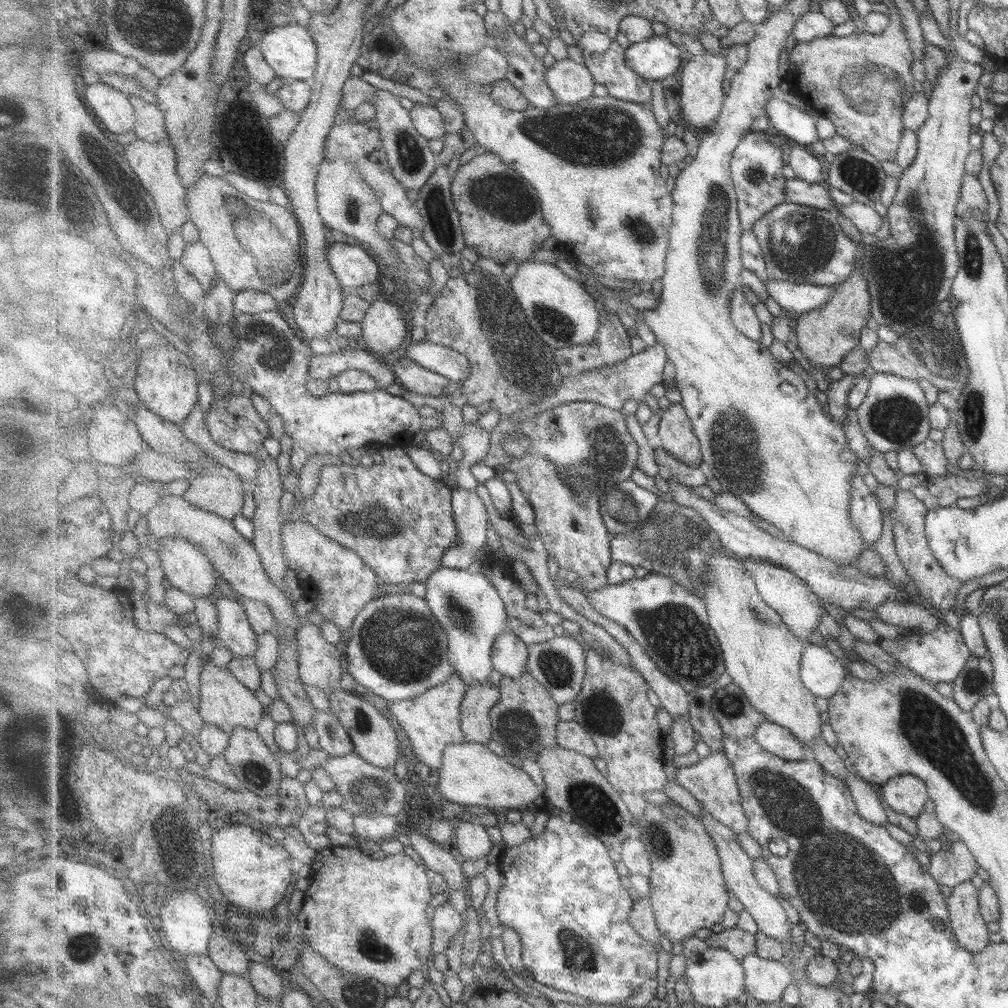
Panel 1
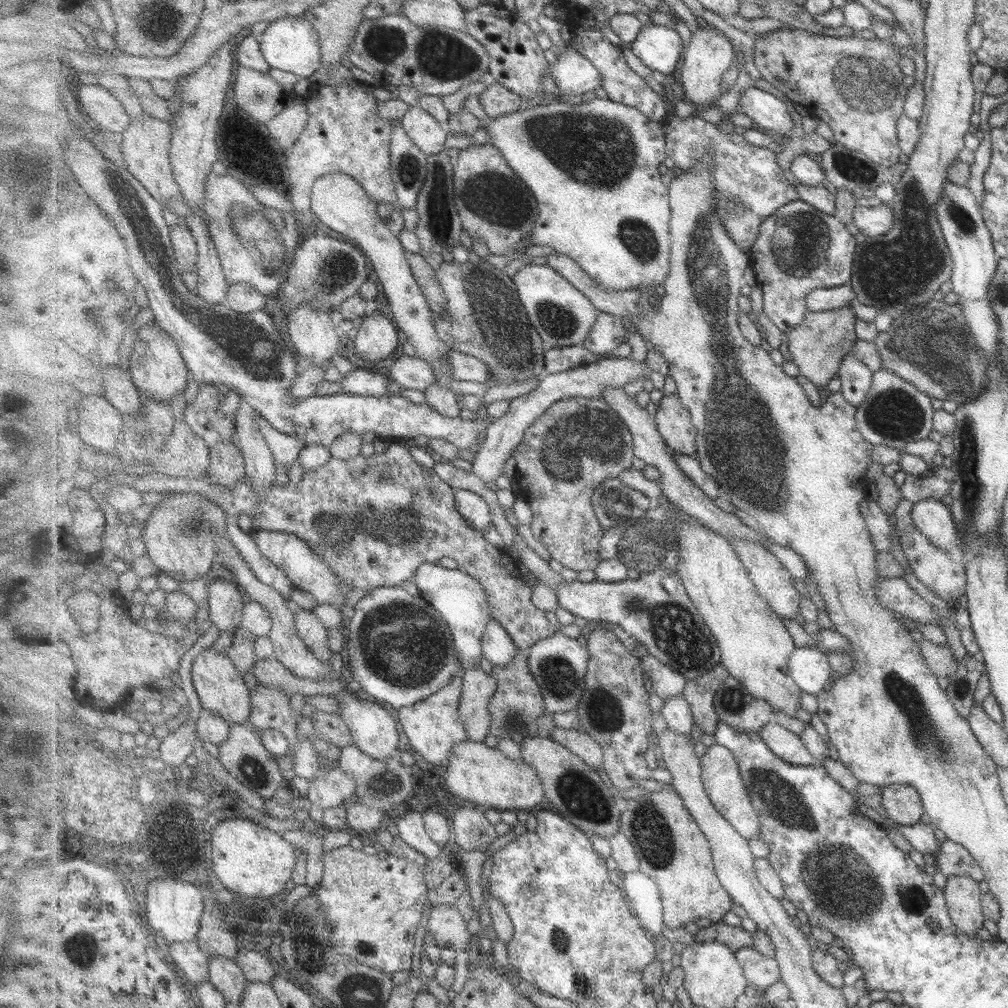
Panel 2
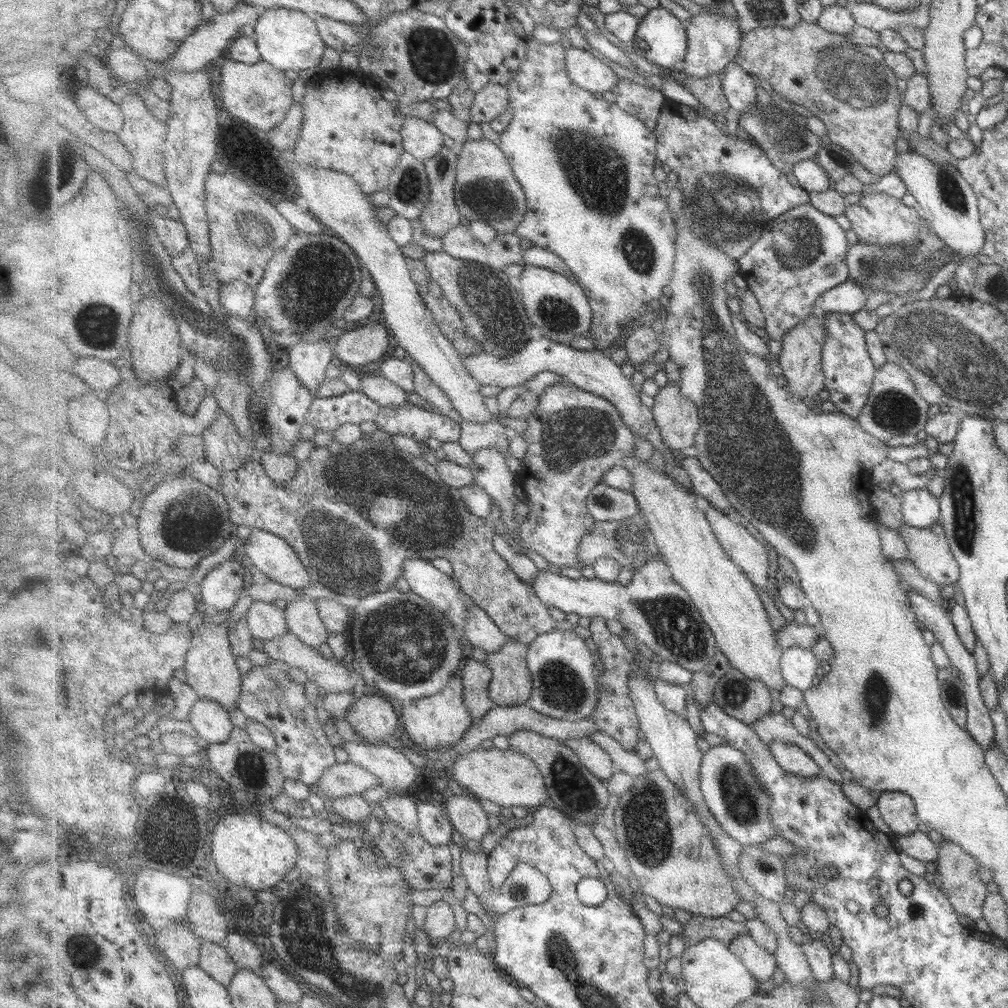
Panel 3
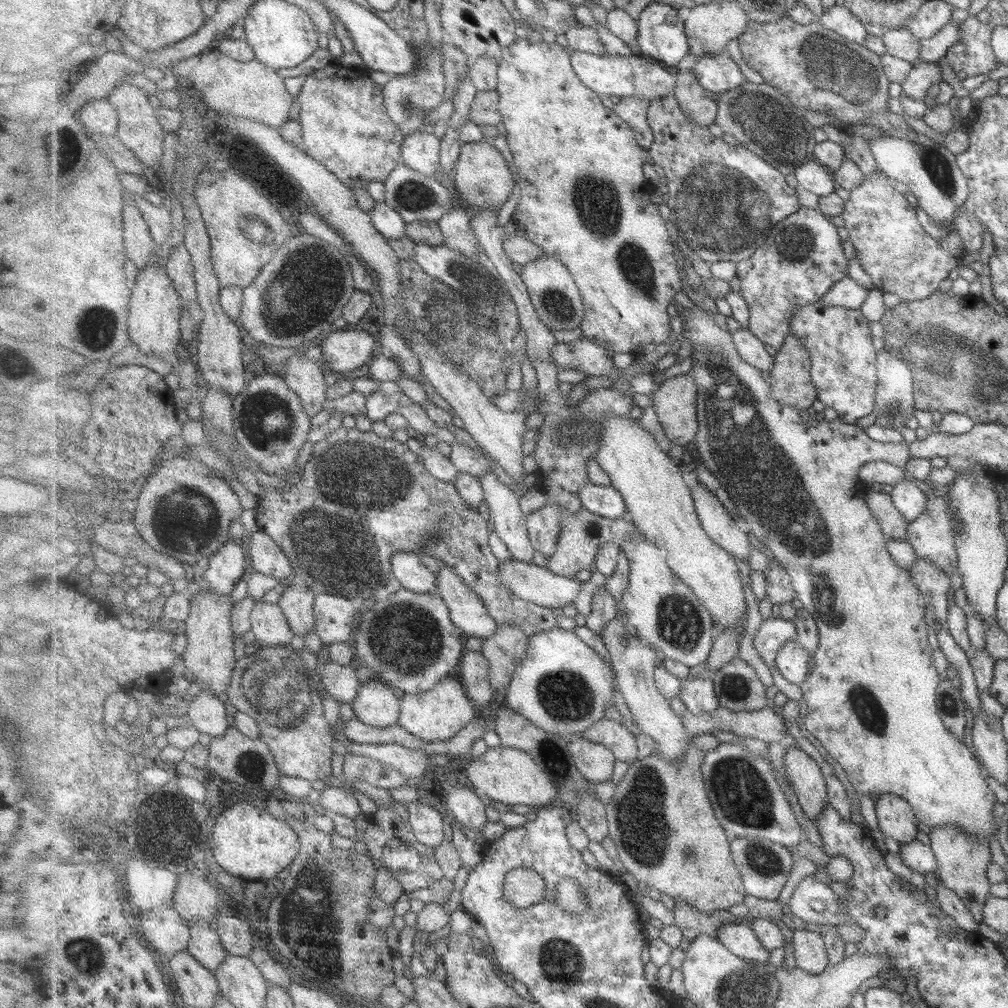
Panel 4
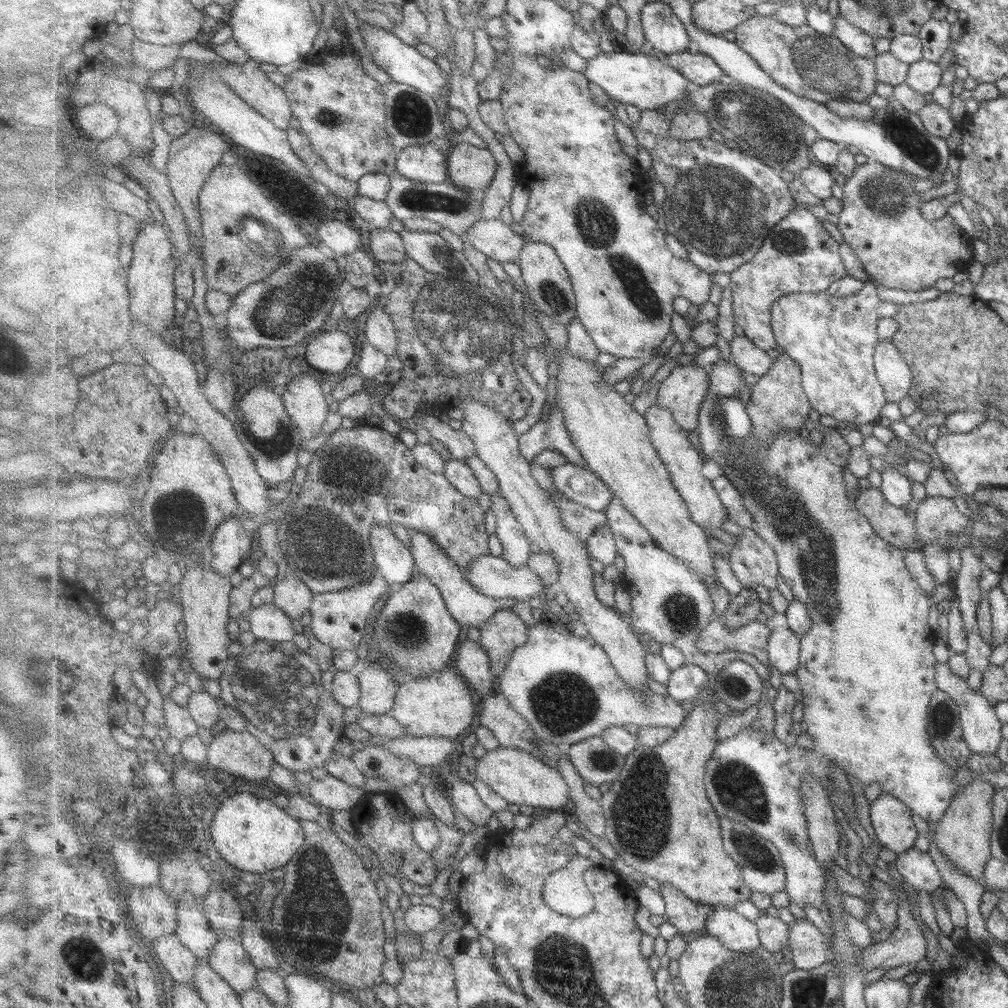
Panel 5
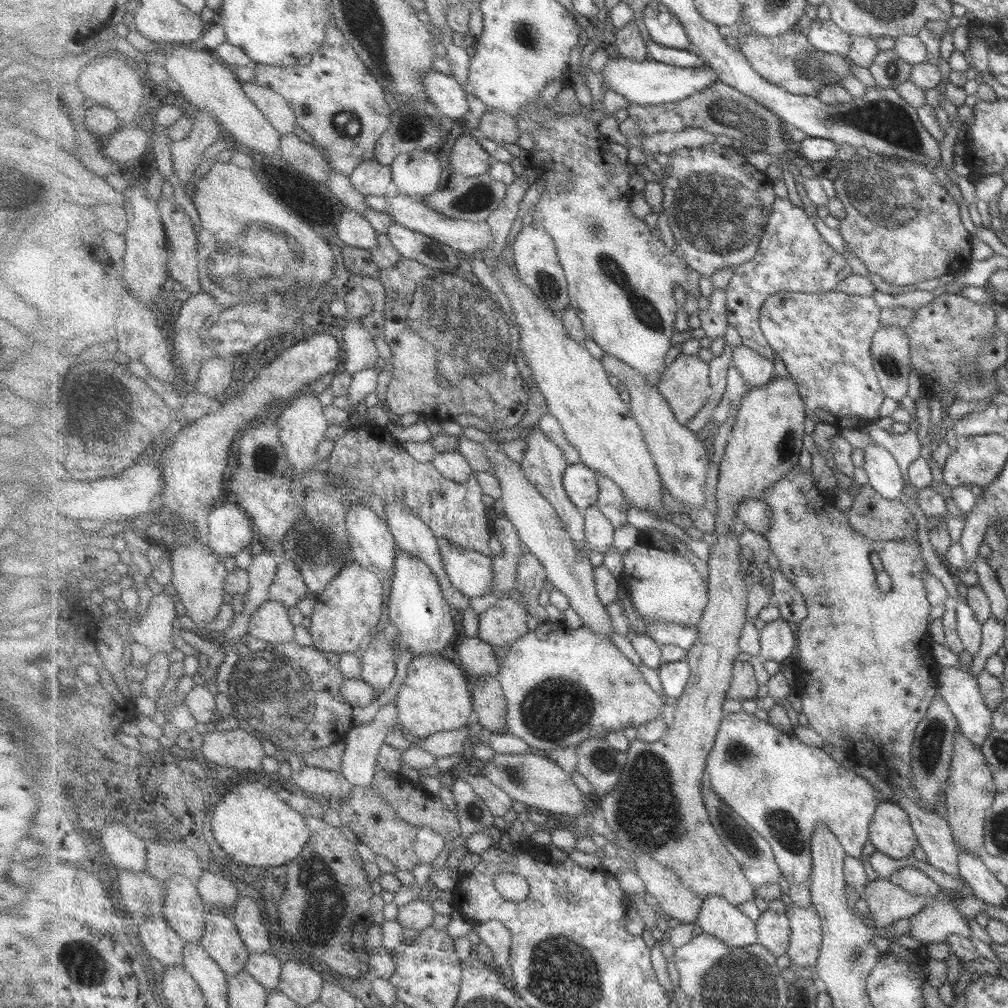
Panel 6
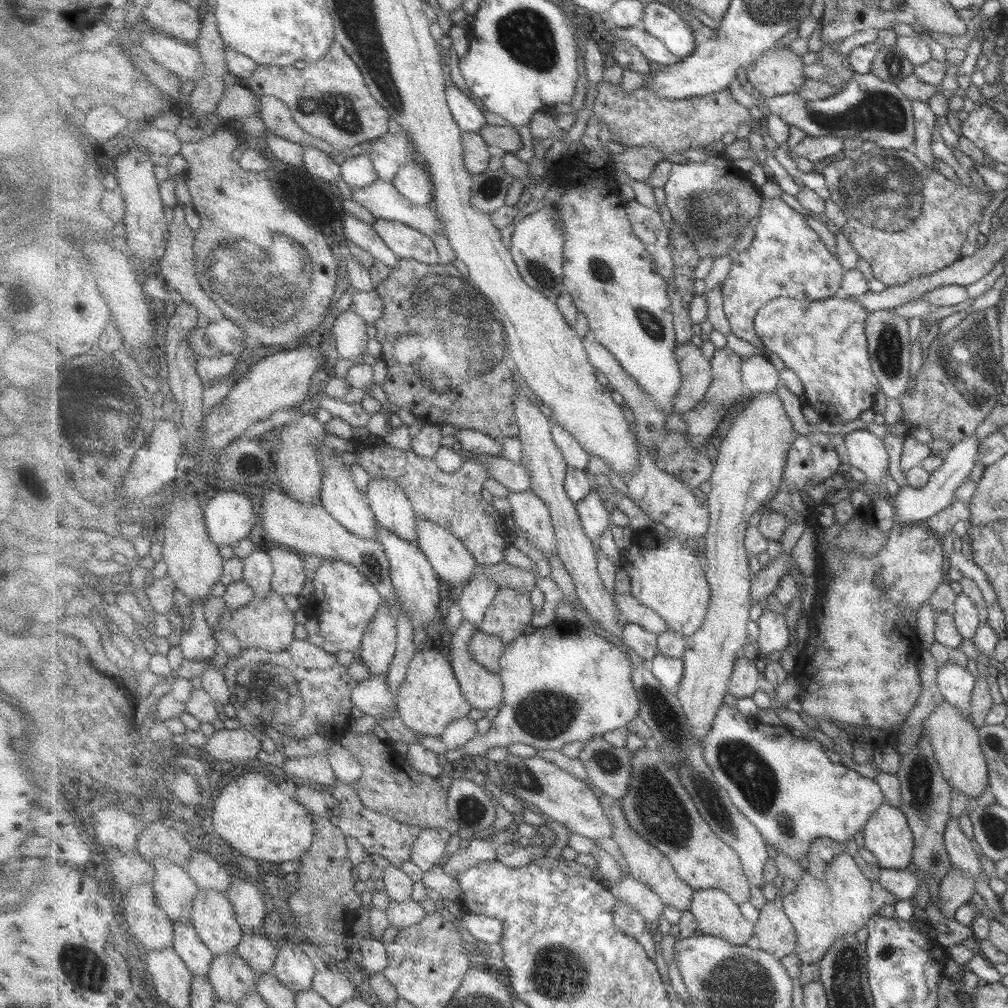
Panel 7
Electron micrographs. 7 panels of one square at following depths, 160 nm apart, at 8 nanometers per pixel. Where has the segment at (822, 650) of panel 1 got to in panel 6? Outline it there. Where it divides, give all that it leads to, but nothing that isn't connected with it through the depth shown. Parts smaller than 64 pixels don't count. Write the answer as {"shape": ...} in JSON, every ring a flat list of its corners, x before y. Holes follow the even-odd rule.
{"shape":[[781,616,765,623,760,630,761,659,773,660,780,664,787,663,787,658,795,650,795,634,790,622]]}

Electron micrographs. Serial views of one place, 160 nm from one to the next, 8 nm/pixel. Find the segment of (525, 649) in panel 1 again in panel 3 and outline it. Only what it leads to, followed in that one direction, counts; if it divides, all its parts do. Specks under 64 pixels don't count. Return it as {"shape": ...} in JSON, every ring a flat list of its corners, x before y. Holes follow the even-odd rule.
{"shape":[[479,606,471,608,465,632,467,640,474,648,485,650,488,654,499,652,509,639,487,614,486,609]]}

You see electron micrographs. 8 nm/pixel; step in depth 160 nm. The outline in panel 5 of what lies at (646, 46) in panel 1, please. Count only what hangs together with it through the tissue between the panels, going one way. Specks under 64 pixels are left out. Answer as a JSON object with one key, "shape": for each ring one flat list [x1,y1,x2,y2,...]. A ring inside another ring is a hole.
{"shape":[[650,2,642,12,646,41,655,50,669,56,687,52,691,44,686,25,665,2]]}

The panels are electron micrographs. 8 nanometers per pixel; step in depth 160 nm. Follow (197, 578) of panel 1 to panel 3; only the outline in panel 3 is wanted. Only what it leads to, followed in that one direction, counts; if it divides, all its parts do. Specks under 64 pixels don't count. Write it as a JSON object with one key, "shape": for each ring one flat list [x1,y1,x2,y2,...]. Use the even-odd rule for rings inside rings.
{"shape":[[183,474,159,483,142,501,137,527,145,554,169,566,192,571,205,556,219,550,230,536,232,522,226,497,190,476]]}

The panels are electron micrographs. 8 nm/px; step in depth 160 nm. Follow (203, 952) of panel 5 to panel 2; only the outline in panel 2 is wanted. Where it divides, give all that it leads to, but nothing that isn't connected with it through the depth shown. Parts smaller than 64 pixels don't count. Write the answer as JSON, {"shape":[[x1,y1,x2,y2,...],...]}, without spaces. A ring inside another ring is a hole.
{"shape":[[211,956,210,981,223,993,231,1004,241,1005,248,980,235,959]]}

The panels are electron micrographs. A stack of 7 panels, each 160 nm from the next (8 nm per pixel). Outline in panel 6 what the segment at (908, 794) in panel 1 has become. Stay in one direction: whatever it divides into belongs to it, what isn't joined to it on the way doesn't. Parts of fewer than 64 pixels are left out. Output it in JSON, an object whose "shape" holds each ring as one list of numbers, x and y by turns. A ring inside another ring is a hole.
{"shape":[[884,801,875,812,870,827,870,841,878,852,891,859,912,856,918,838,907,810,898,804]]}

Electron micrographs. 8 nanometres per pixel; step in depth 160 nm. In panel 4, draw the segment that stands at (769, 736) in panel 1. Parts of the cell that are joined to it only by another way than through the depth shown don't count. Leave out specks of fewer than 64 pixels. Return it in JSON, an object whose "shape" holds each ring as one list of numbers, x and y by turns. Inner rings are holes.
{"shape":[[796,745,786,750,783,759,786,778,790,780,804,814,815,824,829,806,821,766]]}

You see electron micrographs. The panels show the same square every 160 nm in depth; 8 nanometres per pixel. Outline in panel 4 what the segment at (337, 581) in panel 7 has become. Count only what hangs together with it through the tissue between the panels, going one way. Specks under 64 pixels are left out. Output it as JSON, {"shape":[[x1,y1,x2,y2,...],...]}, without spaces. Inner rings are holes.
{"shape":[[317,594,314,615,315,633,325,645,353,643,353,634,357,630,357,610,349,599]]}

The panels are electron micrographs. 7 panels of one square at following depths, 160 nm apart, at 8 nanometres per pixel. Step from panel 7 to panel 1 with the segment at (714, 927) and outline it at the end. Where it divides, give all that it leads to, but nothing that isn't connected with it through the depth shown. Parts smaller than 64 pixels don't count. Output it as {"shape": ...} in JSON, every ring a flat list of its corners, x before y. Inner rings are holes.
{"shape":[[756,954,742,960,746,971,745,991,749,998,761,1002,779,1002,794,976,784,961,767,960]]}

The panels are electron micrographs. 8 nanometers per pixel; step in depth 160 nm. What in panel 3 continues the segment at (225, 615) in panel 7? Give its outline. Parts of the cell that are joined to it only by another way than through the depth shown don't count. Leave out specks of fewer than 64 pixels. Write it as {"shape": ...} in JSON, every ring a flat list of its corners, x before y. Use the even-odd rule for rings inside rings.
{"shape":[[255,601,246,619,254,638,265,642,281,636,288,629,286,612,273,603]]}

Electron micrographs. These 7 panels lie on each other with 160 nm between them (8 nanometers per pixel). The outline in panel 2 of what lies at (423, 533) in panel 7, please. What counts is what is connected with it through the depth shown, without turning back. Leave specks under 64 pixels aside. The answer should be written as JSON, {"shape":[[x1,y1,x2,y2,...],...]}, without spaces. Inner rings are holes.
{"shape":[[659,568,648,573,641,573,638,579,627,579,616,583,609,583,601,580,590,582,580,582,577,579,571,582,565,582,558,588,559,606,572,612,575,616,586,619,587,622,610,622,617,624,626,633,633,636,639,642,646,646,646,650,655,658,658,658,663,664,671,666,675,672,683,674,687,680,693,680,711,672,711,669,722,664,722,651,718,641,709,632,710,628,702,617,702,613,687,596,686,585,675,570],[667,577,673,577,673,592,665,588]]}

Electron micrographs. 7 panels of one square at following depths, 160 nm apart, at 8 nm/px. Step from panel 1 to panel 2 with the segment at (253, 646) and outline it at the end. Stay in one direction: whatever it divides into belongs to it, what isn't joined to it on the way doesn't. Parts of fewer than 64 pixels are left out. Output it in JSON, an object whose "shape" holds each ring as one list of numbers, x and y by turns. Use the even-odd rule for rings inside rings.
{"shape":[[217,578,209,585,209,618,220,632,233,632,241,628,246,597,235,580]]}

